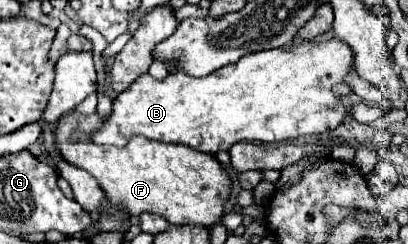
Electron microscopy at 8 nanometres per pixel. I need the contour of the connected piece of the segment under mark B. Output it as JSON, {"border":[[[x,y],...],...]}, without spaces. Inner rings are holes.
{"border":[[[334,38],[324,44],[288,44],[274,50],[262,50],[226,68],[218,68],[204,78],[186,76],[184,72],[168,74],[162,82],[154,80],[150,74],[144,74],[128,90],[120,92],[112,100],[112,112],[104,124],[92,134],[94,144],[114,144],[124,146],[132,136],[142,134],[146,138],[158,138],[162,142],[184,144],[206,154],[218,154],[230,150],[236,142],[284,142],[296,140],[300,136],[314,136],[336,128],[348,116],[348,110],[342,106],[340,98],[332,92],[332,86],[344,82],[346,72],[354,64],[354,52],[342,40]]]}

